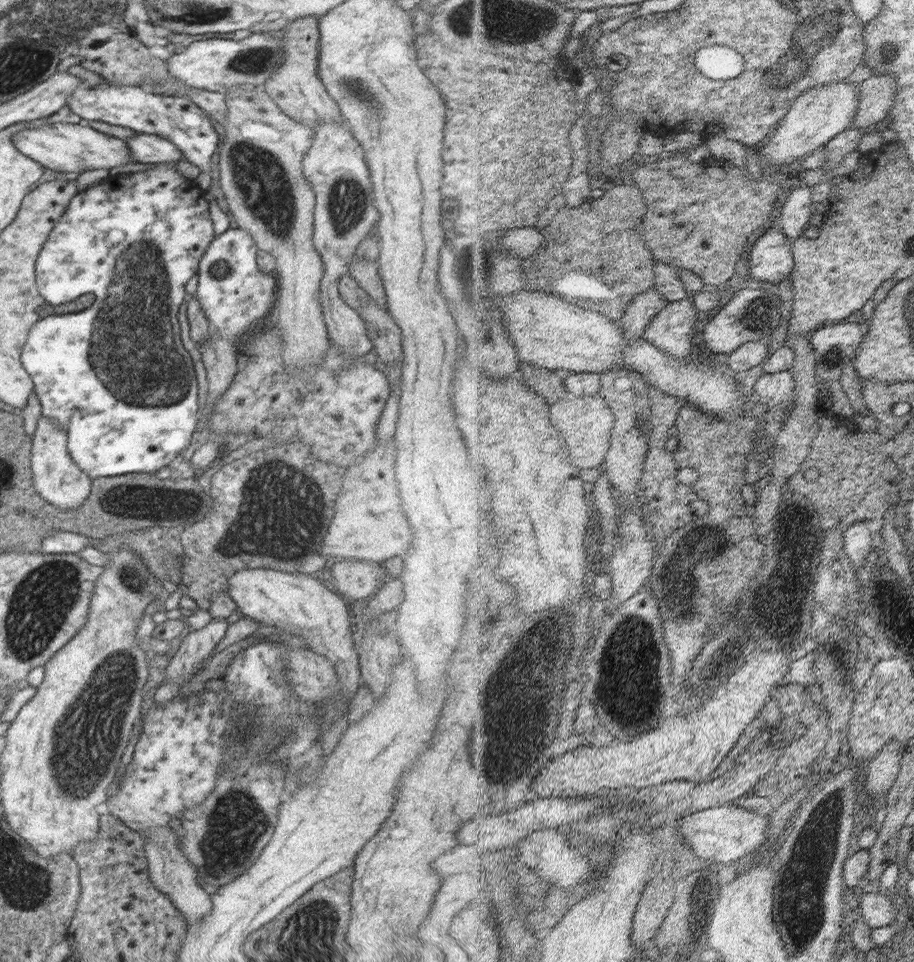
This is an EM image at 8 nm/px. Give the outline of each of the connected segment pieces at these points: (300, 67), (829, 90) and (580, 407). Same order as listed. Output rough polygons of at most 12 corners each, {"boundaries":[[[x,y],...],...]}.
{"boundaries":[[[314,16],[283,28],[285,59],[264,91],[298,123],[340,125],[317,74]],[[860,82],[802,94],[762,150],[806,159],[851,128]],[[603,393],[551,406],[573,463],[600,468],[616,415]]]}

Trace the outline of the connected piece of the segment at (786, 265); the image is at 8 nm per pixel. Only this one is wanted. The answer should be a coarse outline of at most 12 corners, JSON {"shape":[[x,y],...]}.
{"shape":[[772,228],[751,252],[751,280],[792,274],[794,240]]}

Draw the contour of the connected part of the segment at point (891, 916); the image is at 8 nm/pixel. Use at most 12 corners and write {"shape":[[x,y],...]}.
{"shape":[[867,893],[860,899],[872,928],[890,926],[898,908],[888,894]]}

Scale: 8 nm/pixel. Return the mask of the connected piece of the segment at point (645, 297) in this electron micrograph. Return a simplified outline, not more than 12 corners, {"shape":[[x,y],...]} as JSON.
{"shape":[[656,286],[637,296],[622,320],[626,339],[645,338],[666,300]]}

